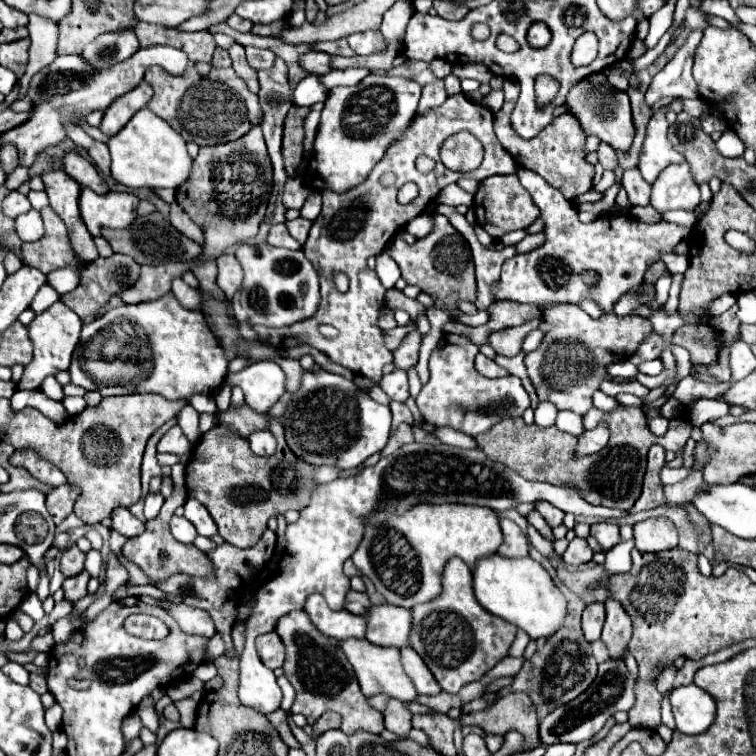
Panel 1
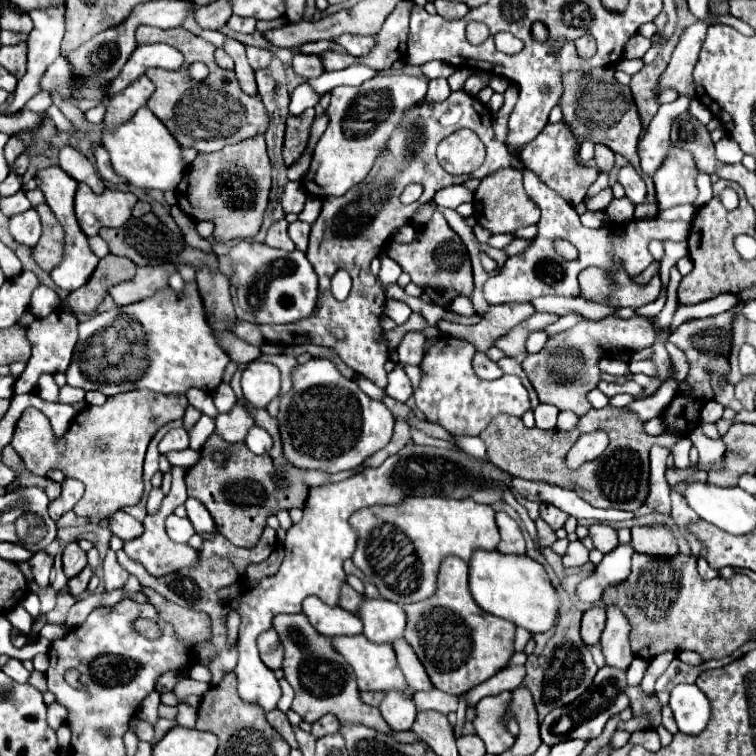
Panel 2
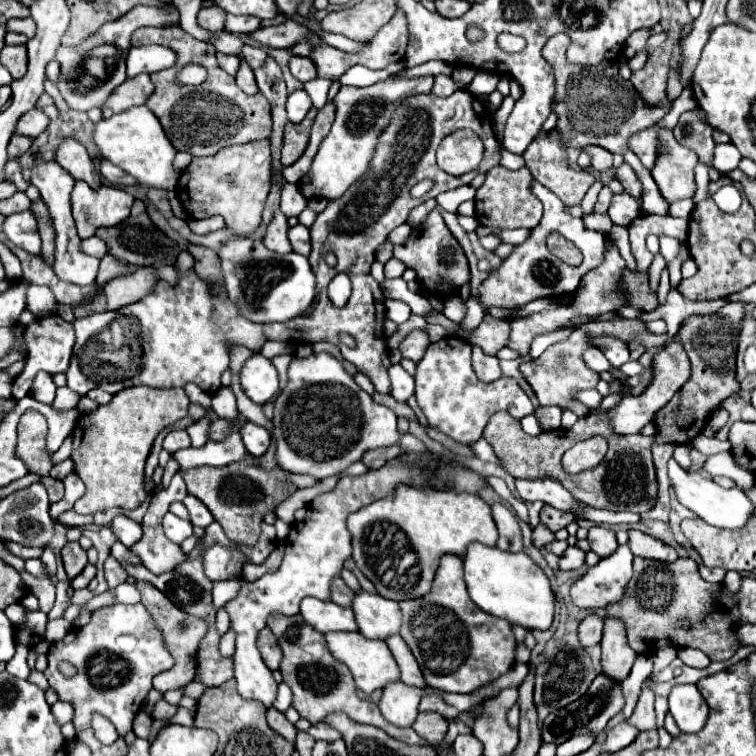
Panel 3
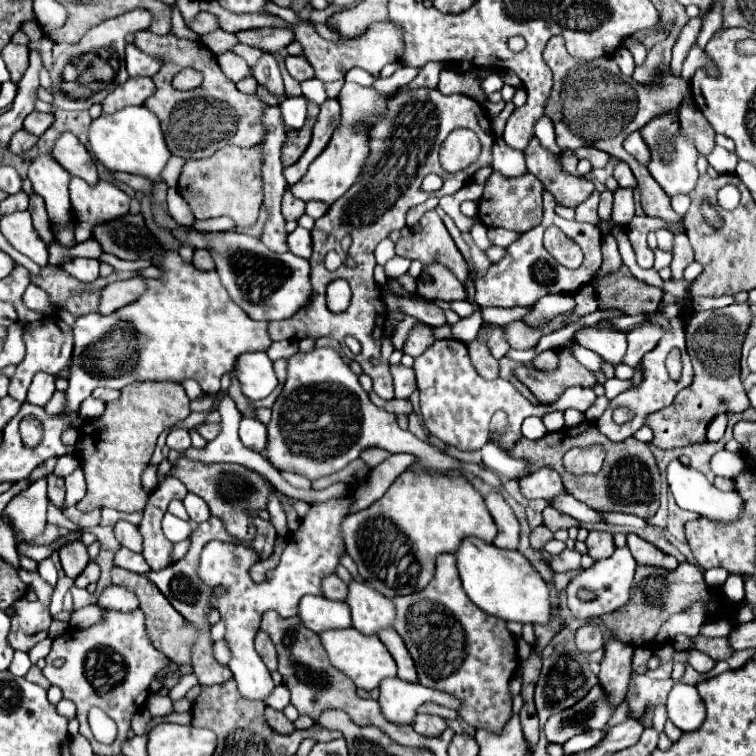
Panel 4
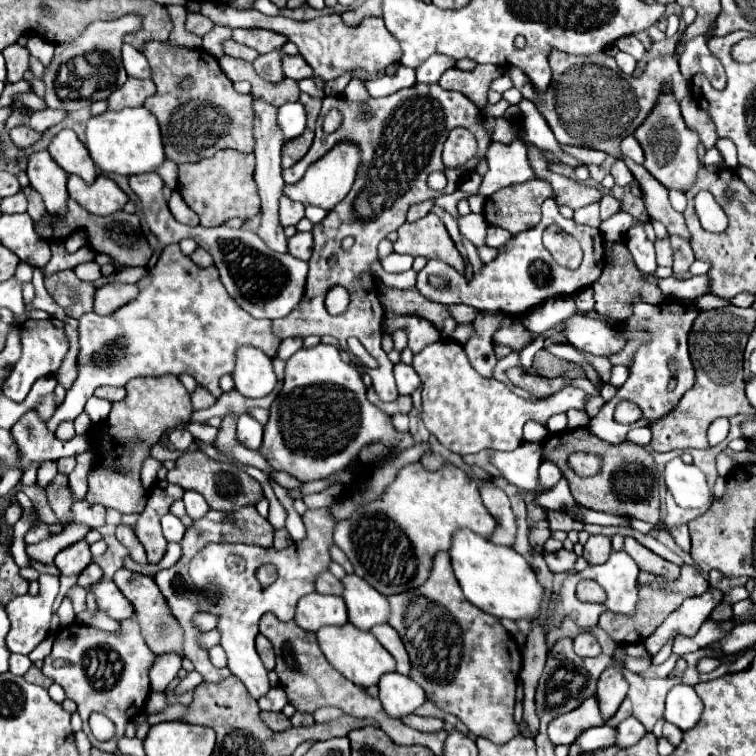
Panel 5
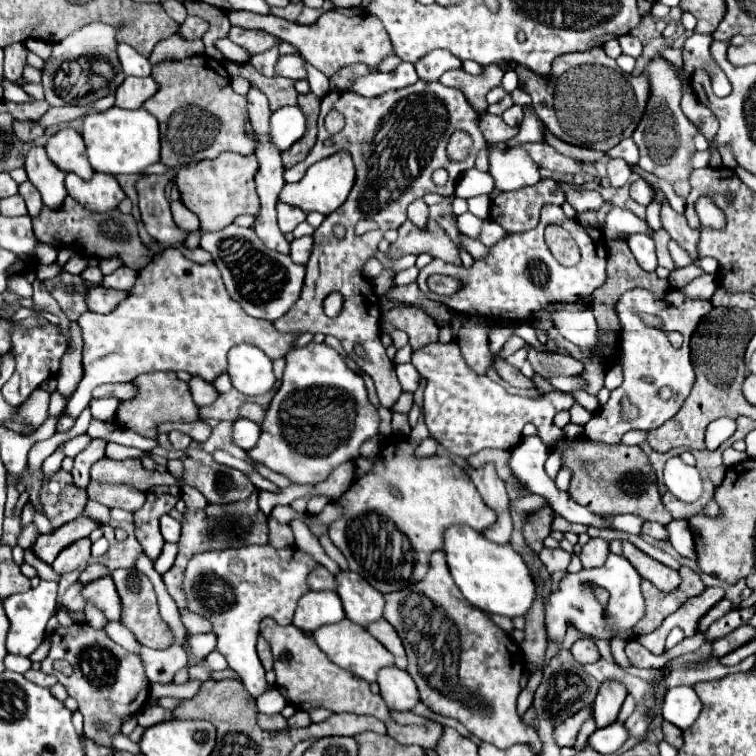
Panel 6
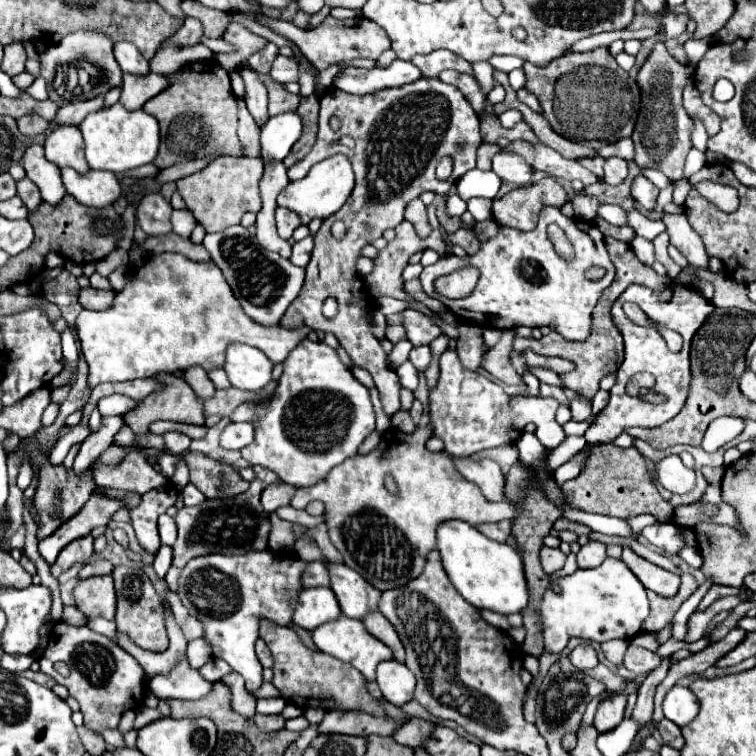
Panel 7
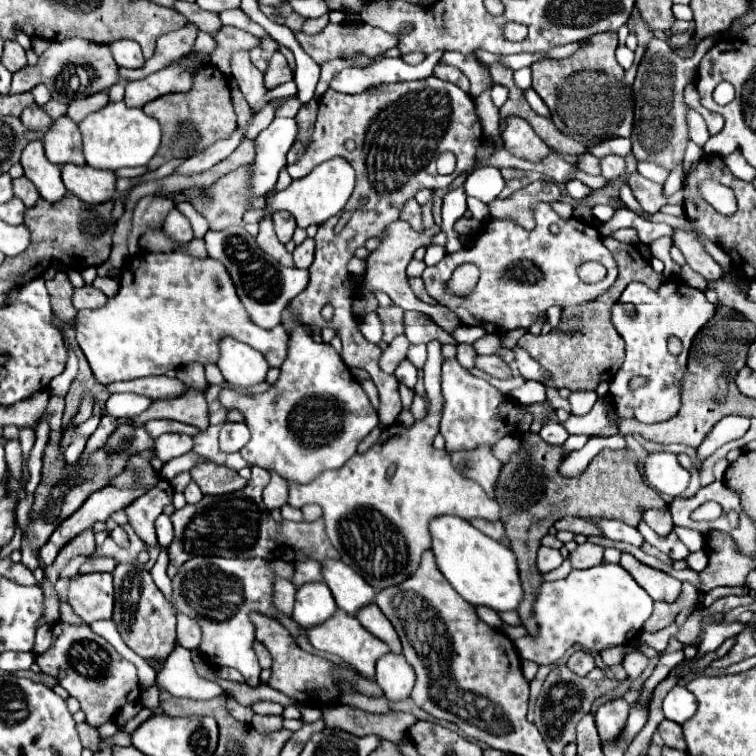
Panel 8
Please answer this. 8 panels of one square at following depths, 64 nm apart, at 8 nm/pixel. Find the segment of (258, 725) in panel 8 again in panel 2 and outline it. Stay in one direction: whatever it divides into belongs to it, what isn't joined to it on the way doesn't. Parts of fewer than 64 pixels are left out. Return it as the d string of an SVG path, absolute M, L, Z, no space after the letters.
M270 710L268 714L266 714L266 718L268 718L268 722L270 722L270 726L292 746L292 748L296 748L296 738L294 738L294 730L292 730L292 724L288 722L288 718L286 718L286 714L284 712L280 712L280 710Z

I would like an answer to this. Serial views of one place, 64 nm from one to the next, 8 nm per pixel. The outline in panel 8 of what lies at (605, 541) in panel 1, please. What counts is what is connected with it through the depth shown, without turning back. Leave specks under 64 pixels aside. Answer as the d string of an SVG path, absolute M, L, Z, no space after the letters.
M586 542L580 544L574 552L570 552L570 564L572 568L592 568L602 562L602 554L604 554L602 546Z

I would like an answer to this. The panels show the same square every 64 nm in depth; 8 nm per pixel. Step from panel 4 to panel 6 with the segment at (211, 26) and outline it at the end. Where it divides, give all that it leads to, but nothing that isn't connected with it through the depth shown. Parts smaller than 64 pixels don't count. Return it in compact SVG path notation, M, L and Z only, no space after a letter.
M188 16L186 22L180 26L180 36L186 40L198 40L204 36L206 30L208 30L208 24L202 18Z

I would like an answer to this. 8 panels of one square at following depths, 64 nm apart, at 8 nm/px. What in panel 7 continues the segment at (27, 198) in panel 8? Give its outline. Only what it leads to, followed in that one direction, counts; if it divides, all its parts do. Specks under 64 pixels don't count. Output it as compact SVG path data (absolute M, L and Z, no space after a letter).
M28 178L18 180L18 182L16 182L16 190L18 190L18 196L24 200L24 204L26 204L26 208L28 208L30 212L36 210L36 206L42 202L36 184L32 184Z

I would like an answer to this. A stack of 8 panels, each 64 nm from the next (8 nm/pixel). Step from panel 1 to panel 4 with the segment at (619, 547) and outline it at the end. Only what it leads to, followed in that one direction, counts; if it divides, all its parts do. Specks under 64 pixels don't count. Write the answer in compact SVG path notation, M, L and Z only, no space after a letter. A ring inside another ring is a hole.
M616 548L614 554L608 560L600 560L594 562L588 570L582 570L580 574L576 574L570 584L566 586L566 596L568 596L568 608L572 612L572 616L580 618L580 620L592 620L598 618L606 612L614 612L624 608L630 602L630 590L632 590L632 580L634 580L634 570L636 570L636 560L632 558L630 550L624 548ZM580 588L590 588L598 594L598 598L594 602L582 602L576 594Z

